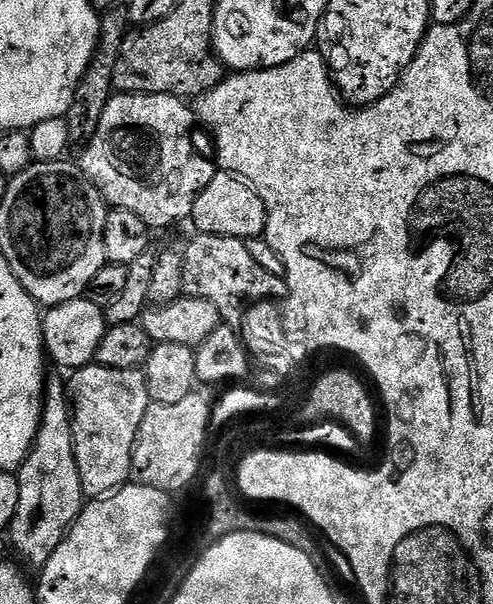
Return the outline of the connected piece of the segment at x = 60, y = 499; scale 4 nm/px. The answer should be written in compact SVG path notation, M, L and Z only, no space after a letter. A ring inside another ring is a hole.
M49 375L44 385L44 402L40 409L40 425L28 457L18 469L18 510L12 519L10 535L16 552L35 570L43 569L44 564L58 550L64 541L64 536L72 523L78 519L84 509L86 497L82 490L82 478L78 474L78 462L74 454L74 438L72 437L72 406L68 398L68 389L65 381Z

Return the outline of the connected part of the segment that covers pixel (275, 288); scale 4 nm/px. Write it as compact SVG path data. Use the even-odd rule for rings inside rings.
M196 234L193 237L184 248L184 295L214 302L225 321L239 321L249 302L279 301L280 296L289 295L284 277L270 274L270 270L258 266L245 241L214 234Z

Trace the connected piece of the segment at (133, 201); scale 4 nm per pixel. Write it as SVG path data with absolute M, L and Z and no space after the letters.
M116 94L113 95L111 102L106 106L106 110L102 110L102 122L98 122L98 130L94 130L92 137L83 145L84 153L78 159L78 167L84 173L84 177L89 180L92 185L100 191L104 197L105 204L112 208L121 208L122 210L130 210L130 214L138 214L138 218L142 218L142 222L148 224L149 229L168 228L171 224L176 224L179 220L187 221L192 215L192 207L198 198L198 194L202 190L206 190L206 186L210 186L210 178L214 178L218 168L211 159L208 160L202 153L196 152L196 144L192 141L192 120L194 124L194 112L191 107L188 108L183 99L178 96L167 96L166 94Z

